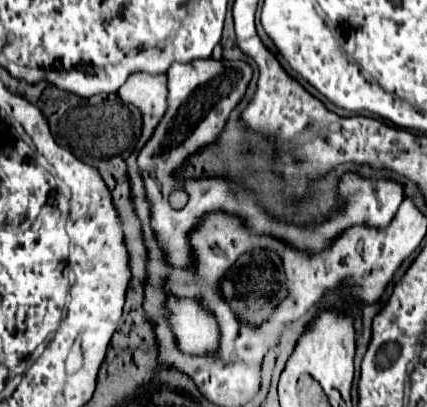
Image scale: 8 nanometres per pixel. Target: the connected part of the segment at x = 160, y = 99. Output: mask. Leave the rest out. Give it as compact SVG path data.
M132 73L126 83L118 89L122 101L132 103L142 113L142 143L146 143L160 119L166 113L166 95L168 95L168 77L166 73Z

